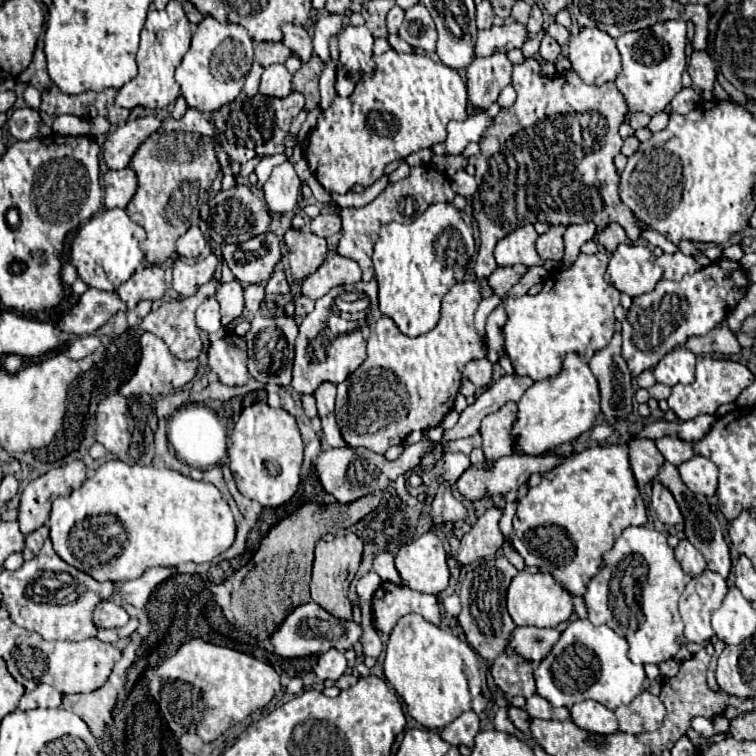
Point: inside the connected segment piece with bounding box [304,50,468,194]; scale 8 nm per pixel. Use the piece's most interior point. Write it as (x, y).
(404, 106)

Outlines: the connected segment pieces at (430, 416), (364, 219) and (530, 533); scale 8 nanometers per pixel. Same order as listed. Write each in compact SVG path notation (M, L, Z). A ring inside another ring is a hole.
M478 282L454 284L442 298L440 322L436 324L434 330L418 338L404 336L388 316L382 316L376 322L376 328L368 338L368 358L354 374L346 378L344 384L338 386L334 414L340 434L350 448L368 448L376 454L384 454L390 446L404 442L412 430L430 430L432 426L438 426L442 422L442 418L454 406L454 398L458 394L462 380L462 368L470 360L484 358L488 352L474 330L474 312L480 300L482 296Z
M428 166L412 168L408 178L402 178L402 180L390 184L368 206L364 206L364 208L340 208L342 238L338 242L338 254L356 260L362 268L362 280L368 282L368 280L374 278L372 250L374 250L374 244L378 240L380 226L388 224L390 220L414 222L430 204L434 204L434 202L452 202L452 200L454 200L454 192L448 186L448 178L444 174L440 174L438 170L428 168Z
M628 442L592 446L582 452L572 452L562 464L548 470L538 486L532 486L520 500L514 514L514 548L528 566L538 566L542 572L552 574L572 594L582 596L586 584L600 572L602 556L614 546L614 540L628 526L646 524L646 506L640 498L630 462Z

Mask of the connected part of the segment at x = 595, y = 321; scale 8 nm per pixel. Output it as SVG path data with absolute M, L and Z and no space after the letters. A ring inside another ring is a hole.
M602 252L594 256L580 254L572 268L552 274L536 296L506 296L504 306L508 320L502 328L504 350L516 374L530 376L532 380L552 378L560 372L568 352L576 352L588 362L596 350L610 342L616 322L614 308L620 304L620 292L604 282L606 266L608 256Z

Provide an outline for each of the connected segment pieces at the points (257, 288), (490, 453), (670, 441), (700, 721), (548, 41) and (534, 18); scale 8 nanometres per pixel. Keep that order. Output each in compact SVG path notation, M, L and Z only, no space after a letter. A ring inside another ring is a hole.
M250 284L244 288L244 306L250 312L256 312L264 300L264 288L260 284Z
M506 402L500 410L488 414L484 420L482 420L482 428L480 428L480 434L484 438L484 444L482 444L482 450L486 454L486 460L494 462L502 456L510 456L514 454L514 444L512 444L512 436L510 436L510 430L512 430L512 424L516 420L516 402Z
M664 436L664 438L656 440L656 446L664 454L664 458L674 466L680 466L682 462L686 462L694 456L692 444L686 442L686 440L674 438L674 436Z
M694 718L692 720L692 728L700 734L700 736L704 736L704 738L714 738L716 736L716 732L714 732L714 724L712 724L712 720L708 720L708 718Z
M544 34L542 42L540 42L540 52L538 52L546 62L556 62L558 54L560 54L560 46L554 38L550 38L548 34Z
M532 6L532 16L530 16L526 28L530 28L530 36L526 36L528 40L532 40L542 30L542 12L538 6Z

